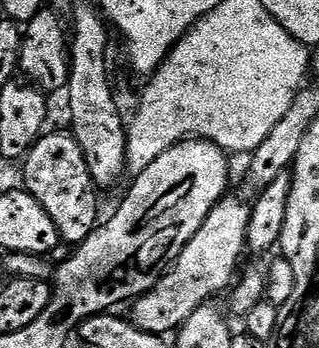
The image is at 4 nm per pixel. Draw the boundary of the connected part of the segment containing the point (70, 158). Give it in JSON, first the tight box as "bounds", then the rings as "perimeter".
{"bounds":[21,134,99,245],"perimeter":[[[43,134],[21,164],[22,175],[26,178],[24,187],[55,222],[61,242],[66,245],[77,245],[86,240],[99,226],[99,192],[94,186],[90,170],[86,168],[84,153],[73,134],[50,134]]]}

